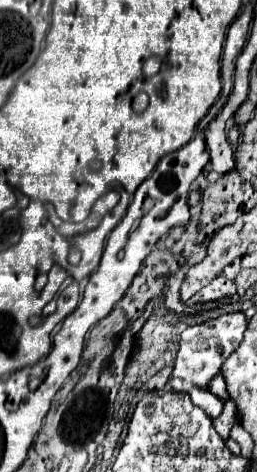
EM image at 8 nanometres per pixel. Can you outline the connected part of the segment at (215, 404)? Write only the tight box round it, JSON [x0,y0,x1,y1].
[203,389,223,419]

